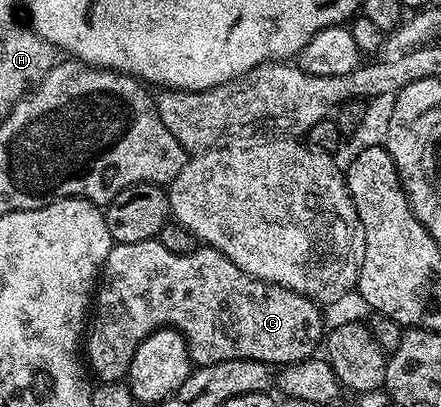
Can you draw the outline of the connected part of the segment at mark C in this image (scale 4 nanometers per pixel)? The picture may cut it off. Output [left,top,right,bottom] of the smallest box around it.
[86,238,326,383]

